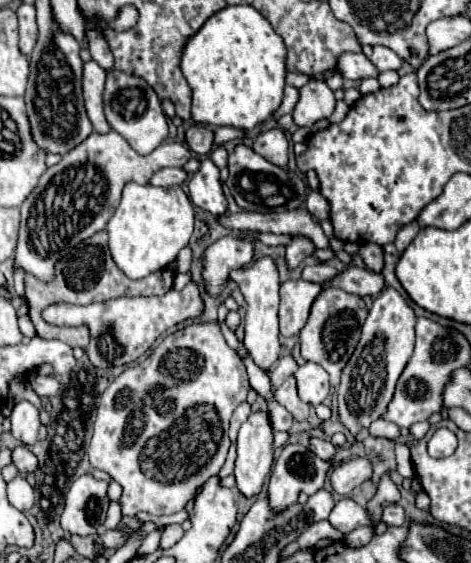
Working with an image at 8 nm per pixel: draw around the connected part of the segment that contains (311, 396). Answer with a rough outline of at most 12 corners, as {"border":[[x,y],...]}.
{"border":[[318,363],[294,373],[300,399],[320,405],[330,393],[328,373]]}

